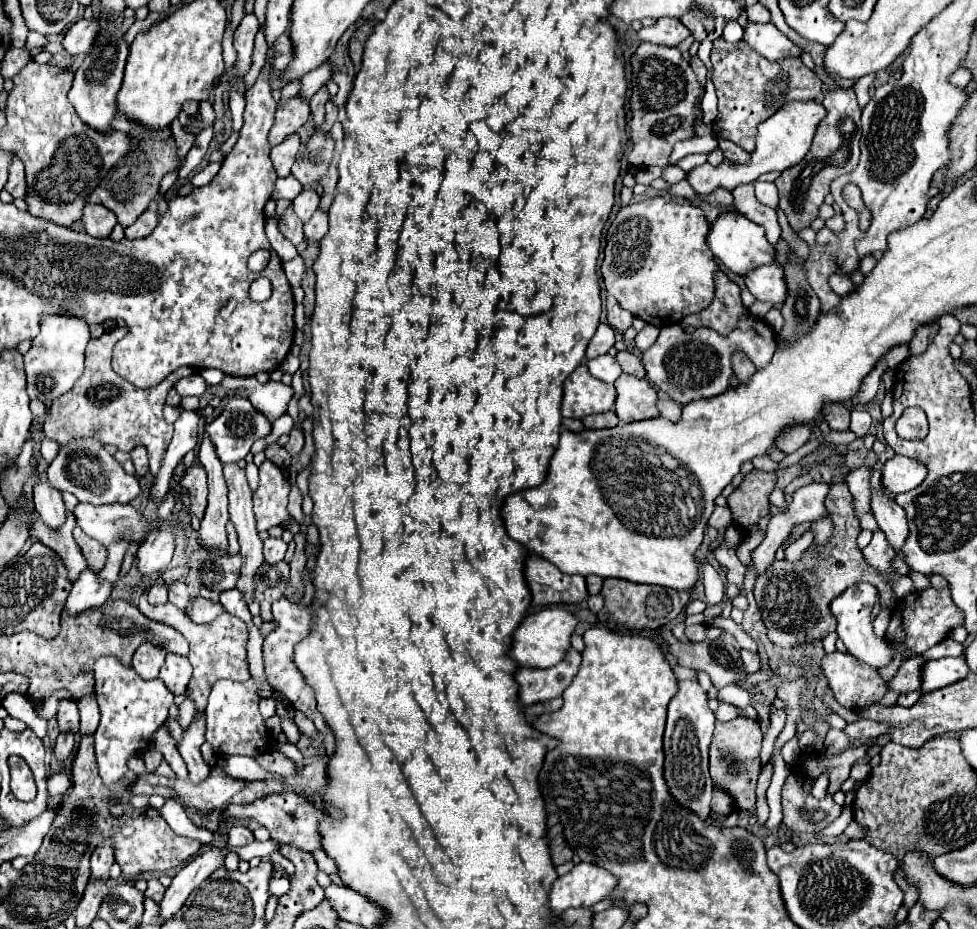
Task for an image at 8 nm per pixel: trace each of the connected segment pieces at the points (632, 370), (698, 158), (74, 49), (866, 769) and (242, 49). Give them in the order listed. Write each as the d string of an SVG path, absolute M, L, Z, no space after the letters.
M618 351L616 359L618 359L618 363L620 363L620 367L622 367L624 373L630 373L630 375L636 375L636 377L642 377L642 379L646 377L644 365L642 365L642 361L634 353L630 353L630 351Z
M702 153L702 155L686 155L684 159L680 159L680 161L676 163L676 167L680 167L684 173L688 173L688 171L692 171L694 167L704 165L704 163L706 163L706 159L708 159L708 155L706 155L706 153Z
M80 19L68 29L62 47L68 55L86 55L88 49L92 49L92 37L96 37L96 29L96 19Z
M862 761L862 763L856 763L856 765L852 767L850 777L852 777L854 781L862 781L862 779L866 779L866 777L870 775L870 771L872 771L870 763L868 763L868 761Z
M254 13L244 15L242 23L234 31L234 49L238 53L236 59L236 79L242 79L250 69L250 57L254 49L254 35L258 33L258 19Z

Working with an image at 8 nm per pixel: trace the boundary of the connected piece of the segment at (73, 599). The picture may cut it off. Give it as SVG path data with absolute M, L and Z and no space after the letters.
M86 569L80 579L74 583L66 603L64 603L64 611L68 615L80 615L88 609L94 609L94 607L100 607L108 597L110 597L110 591L112 591L112 585L108 583L100 583L98 573Z

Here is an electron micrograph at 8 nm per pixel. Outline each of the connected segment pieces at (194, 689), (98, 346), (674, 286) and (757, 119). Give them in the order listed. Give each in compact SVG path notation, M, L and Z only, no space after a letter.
M142 593L142 597L138 599L138 609L154 621L162 621L174 629L178 629L190 643L190 663L194 667L192 671L192 679L188 683L186 689L186 697L194 701L196 711L202 713L210 695L212 685L218 679L230 677L234 681L248 681L250 673L248 673L248 663L246 663L246 643L248 643L248 625L244 621L240 621L238 617L232 617L228 613L222 613L220 617L216 617L212 623L204 623L204 625L196 625L192 621L188 621L186 613L180 611L178 607L174 607L172 603L164 603L160 607L150 607L146 601L146 595Z
M118 323L118 327L106 331L102 337L90 339L86 347L86 369L82 377L74 383L74 387L68 393L54 399L48 419L44 419L42 431L44 435L48 435L48 439L58 441L60 445L66 445L72 439L90 439L90 437L98 437L102 445L114 445L120 451L144 445L148 449L150 473L156 475L160 469L160 457L164 455L164 449L168 447L168 441L172 439L174 431L174 427L168 425L162 417L166 395L176 385L176 381L192 375L194 371L190 367L180 367L152 389L138 389L130 385L126 379L116 375L110 365L112 347L126 333L128 333L126 325Z
M658 195L622 207L606 233L604 261L600 267L606 293L616 297L620 307L630 311L634 317L654 327L680 323L688 315L700 313L714 299L714 275L718 271L718 263L706 241L708 229L710 225L704 217L704 211L694 207L684 197Z
M716 39L710 61L714 69L712 81L718 95L718 117L714 121L714 133L716 137L734 141L744 151L754 149L758 125L772 117L786 101L816 99L822 93L822 81L800 59L772 63L750 49L746 41L728 43L724 39Z

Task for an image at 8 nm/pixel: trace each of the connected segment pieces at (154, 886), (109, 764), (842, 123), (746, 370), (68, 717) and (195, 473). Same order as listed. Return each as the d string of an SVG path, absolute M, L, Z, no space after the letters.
M150 879L150 881L148 881L148 889L144 891L144 895L146 895L148 899L154 899L154 901L158 903L160 897L164 897L164 887L162 887L162 883L160 883L158 879Z
M100 657L94 663L94 691L100 705L100 725L94 733L96 739L96 759L100 777L106 785L116 783L128 771L128 757L148 749L152 733L164 725L168 717L168 707L174 703L174 695L166 689L160 679L144 681L132 667L122 665L116 657Z
M832 89L824 95L822 101L826 109L824 121L818 125L818 131L814 135L812 147L808 155L794 165L788 171L782 171L782 175L774 181L780 195L780 209L786 213L790 227L798 233L804 227L810 227L810 221L818 215L818 207L824 203L824 197L830 193L830 183L852 171L856 167L856 161L860 157L860 109L856 103L854 89Z
M734 359L734 373L740 385L746 385L750 381L750 377L756 373L756 367L752 365L752 361L748 359Z
M60 701L60 707L58 707L58 727L62 733L76 733L78 731L78 723L80 723L80 717L78 717L78 707L74 701Z
M194 463L187 470L179 484L190 491L190 513L194 517L202 519L204 517L204 509L206 509L206 495L208 495L206 471L200 465Z

